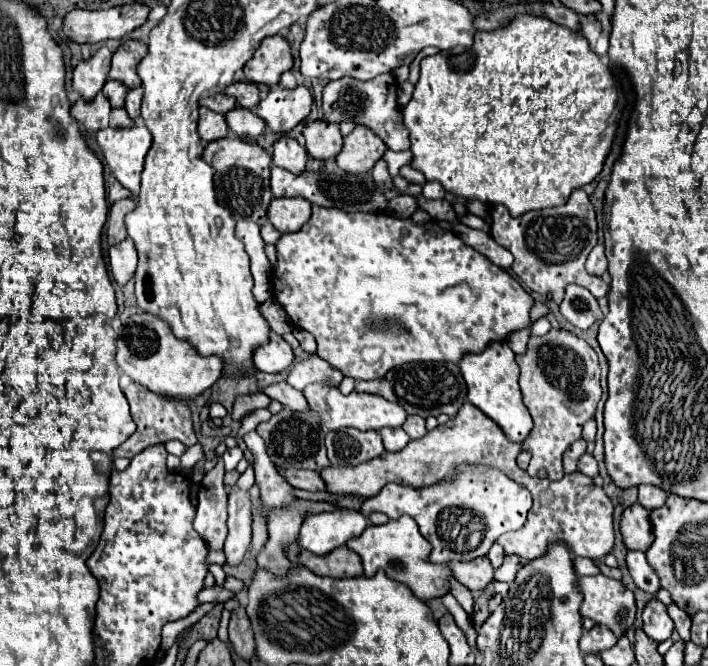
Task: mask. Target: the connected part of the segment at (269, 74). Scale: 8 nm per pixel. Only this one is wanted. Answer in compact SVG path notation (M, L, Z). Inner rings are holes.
M275 35L263 41L263 45L255 51L255 57L247 61L243 71L249 81L273 87L279 83L279 77L291 67L293 67L293 57L289 43L285 37Z

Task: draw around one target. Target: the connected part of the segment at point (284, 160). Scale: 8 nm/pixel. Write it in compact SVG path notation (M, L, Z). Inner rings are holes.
M283 135L275 141L273 145L273 163L277 167L283 167L287 171L293 171L293 173L299 173L305 169L305 163L307 163L307 149L301 147L297 143L297 139L289 137L289 135Z

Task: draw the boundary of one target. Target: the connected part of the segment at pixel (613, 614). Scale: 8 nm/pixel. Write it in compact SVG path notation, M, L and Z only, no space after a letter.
M595 575L581 577L579 587L583 591L583 603L579 607L581 617L607 625L617 637L634 624L635 596L621 581Z

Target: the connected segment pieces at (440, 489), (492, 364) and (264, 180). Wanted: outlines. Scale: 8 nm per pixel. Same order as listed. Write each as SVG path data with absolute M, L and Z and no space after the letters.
M455 465L455 473L451 477L421 489L389 483L379 495L361 505L365 517L373 511L383 511L389 519L399 519L401 515L413 517L421 535L433 545L429 557L433 563L471 561L475 557L483 557L499 535L523 527L529 509L531 493L499 469L485 465Z
M505 341L491 343L481 353L467 353L459 361L459 367L461 367L461 373L467 383L467 395L469 395L467 399L477 409L481 409L489 419L493 419L509 441L513 441L513 443L523 441L529 435L529 431L533 429L533 419L521 399L519 383L517 383L519 367L515 363L515 353L511 351L511 347Z
M225 137L215 139L205 147L203 159L207 163L215 161L215 193L219 203L227 207L235 219L243 217L263 225L267 221L267 207L273 199L269 189L271 155L255 143L247 143L239 137Z

